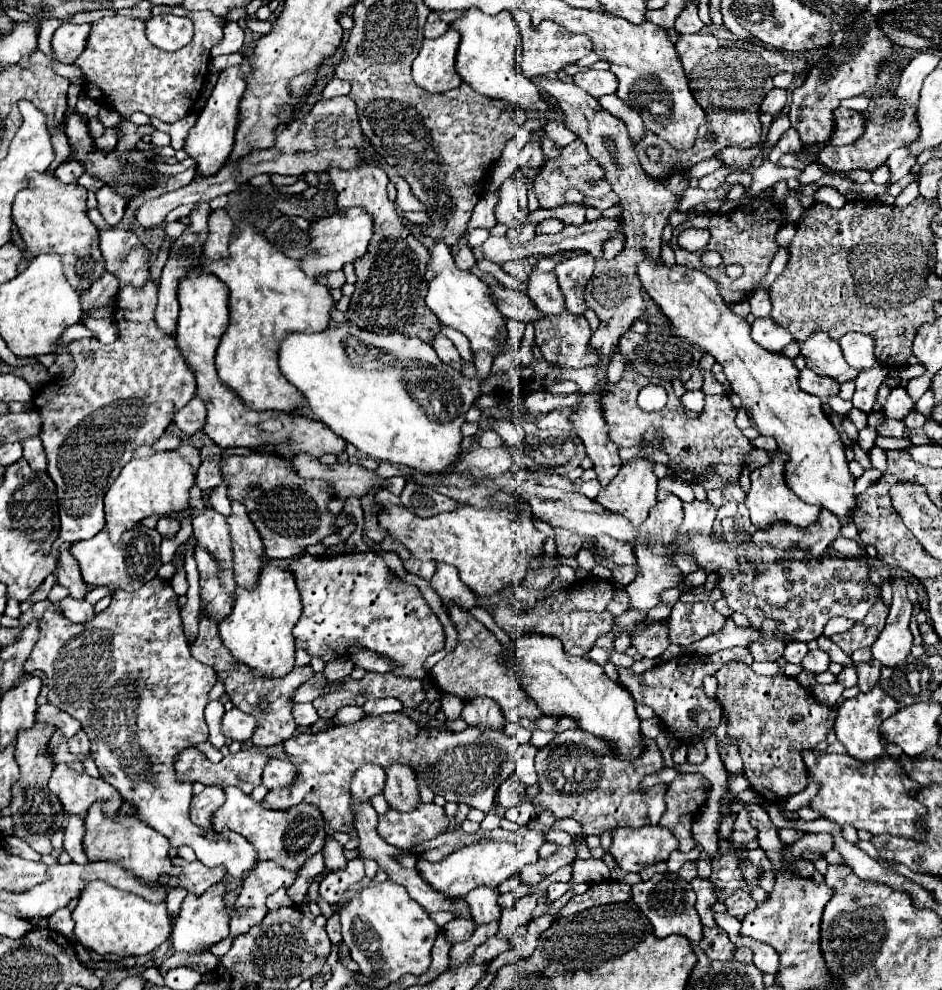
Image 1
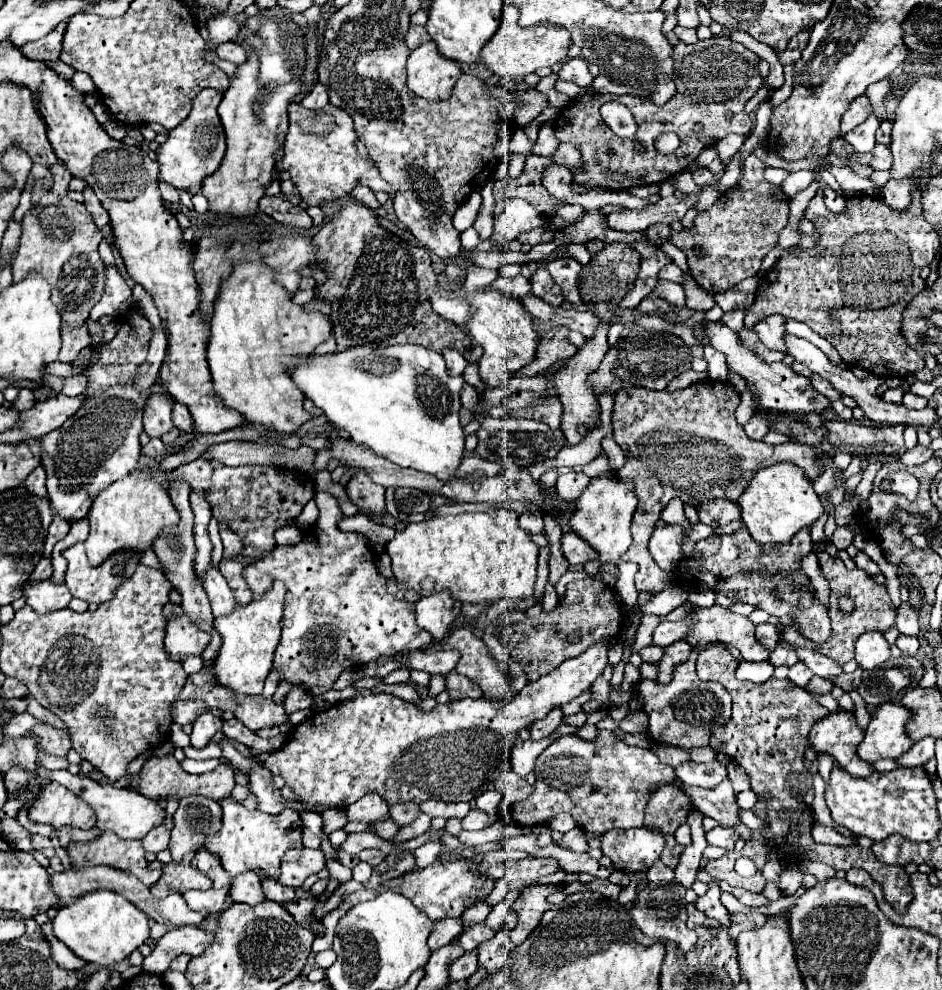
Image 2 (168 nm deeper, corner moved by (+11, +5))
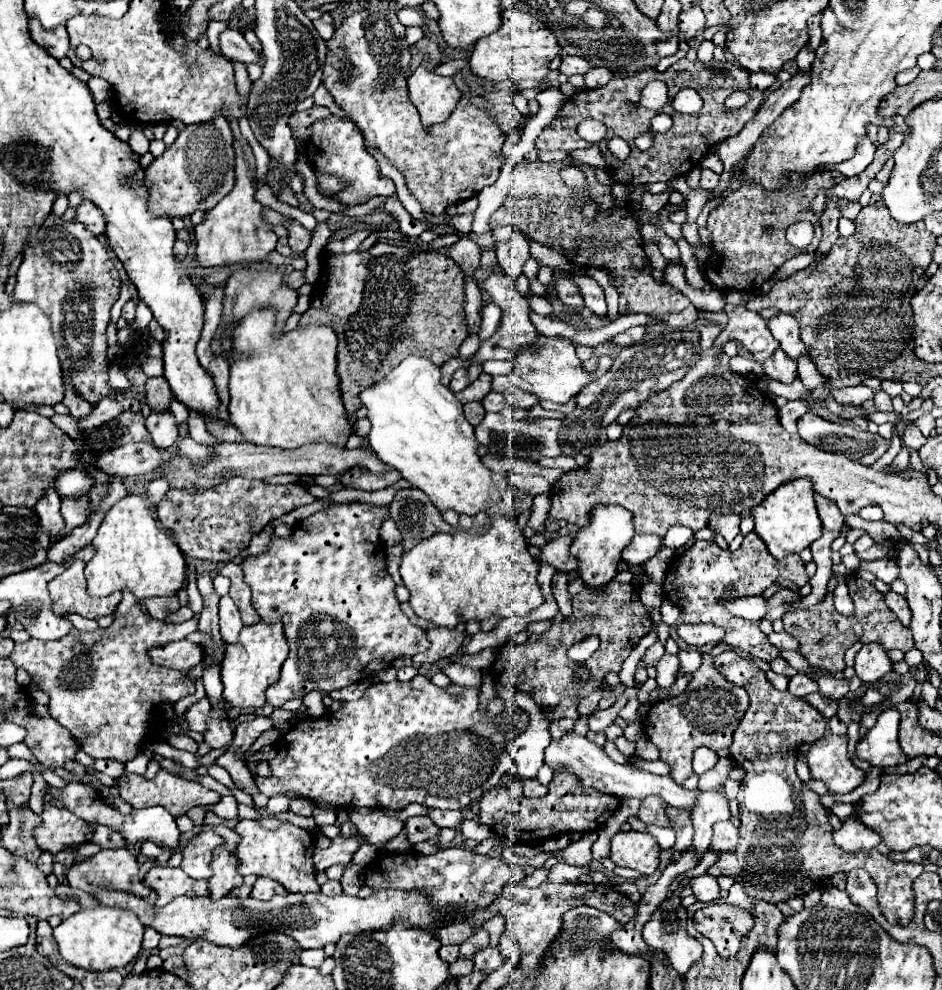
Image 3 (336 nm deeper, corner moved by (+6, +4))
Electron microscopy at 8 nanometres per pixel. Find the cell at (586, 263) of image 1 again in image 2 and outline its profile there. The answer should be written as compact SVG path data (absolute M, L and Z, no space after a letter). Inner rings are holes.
M555 258L555 260L549 260L545 264L545 270L561 286L565 302L571 302L573 306L579 306L581 296L577 292L577 278L579 278L581 264L575 258Z

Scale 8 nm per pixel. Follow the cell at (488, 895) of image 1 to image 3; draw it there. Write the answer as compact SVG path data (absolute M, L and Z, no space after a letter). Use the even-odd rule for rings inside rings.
M486 947L482 951L476 953L474 957L474 967L476 971L482 971L482 973L492 973L496 969L500 969L502 965L502 955L500 955L500 949L492 949L492 947Z

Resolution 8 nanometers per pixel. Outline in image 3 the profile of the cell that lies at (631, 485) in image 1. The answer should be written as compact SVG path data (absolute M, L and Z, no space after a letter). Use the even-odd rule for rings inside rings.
M598 505L592 511L592 523L588 527L582 527L576 535L570 553L574 559L578 559L578 573L588 589L604 589L618 573L620 553L634 537L632 527L632 513L620 505Z

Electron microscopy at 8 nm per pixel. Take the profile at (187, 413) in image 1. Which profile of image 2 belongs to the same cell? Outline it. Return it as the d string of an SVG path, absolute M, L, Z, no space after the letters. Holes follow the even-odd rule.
M173 402L173 424L175 424L181 432L187 432L187 434L191 434L191 432L193 432L191 414L189 414L189 410L185 408L185 404Z

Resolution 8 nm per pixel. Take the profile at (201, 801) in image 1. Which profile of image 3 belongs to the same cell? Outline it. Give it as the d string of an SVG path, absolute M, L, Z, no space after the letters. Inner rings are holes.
M202 825L198 837L194 837L190 845L182 851L184 859L182 859L180 869L192 879L210 879L212 877L212 869L210 869L212 849L222 845L222 841L224 839L216 835L212 827Z

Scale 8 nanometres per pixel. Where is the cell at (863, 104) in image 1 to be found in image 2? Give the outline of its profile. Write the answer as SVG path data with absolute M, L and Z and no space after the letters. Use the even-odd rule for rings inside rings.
M888 77L883 80L871 84L865 94L867 95L870 104L873 108L875 108L875 113L879 118L886 119L887 113L884 107L883 100L886 95L888 95L891 91L891 88L895 85L895 82L889 79Z

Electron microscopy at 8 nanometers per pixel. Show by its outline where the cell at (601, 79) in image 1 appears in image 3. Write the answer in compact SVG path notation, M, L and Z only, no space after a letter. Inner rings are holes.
M566 55L566 57L562 57L562 63L560 63L560 73L564 73L564 75L586 75L590 71L590 65L588 65L588 61L586 59L582 59L582 57L570 57L570 55Z

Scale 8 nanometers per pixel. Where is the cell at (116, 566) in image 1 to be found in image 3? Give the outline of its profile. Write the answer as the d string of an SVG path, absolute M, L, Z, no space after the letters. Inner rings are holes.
M74 561L62 575L50 581L50 595L54 601L52 611L58 617L66 617L70 613L78 613L86 619L98 619L102 615L112 615L122 599L122 593L114 593L110 597L92 599L86 593L84 579L84 563Z

